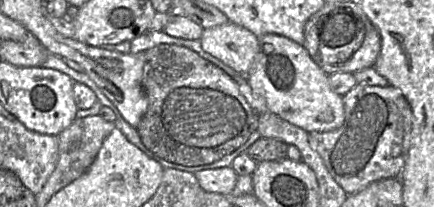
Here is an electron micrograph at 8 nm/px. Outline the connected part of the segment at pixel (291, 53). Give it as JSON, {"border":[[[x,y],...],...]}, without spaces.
{"border":[[[265,34],[258,40],[259,52],[246,78],[252,91],[264,99],[268,111],[308,133],[329,132],[340,128],[345,120],[343,97],[330,88],[329,75],[314,62],[303,45],[275,34]]]}

